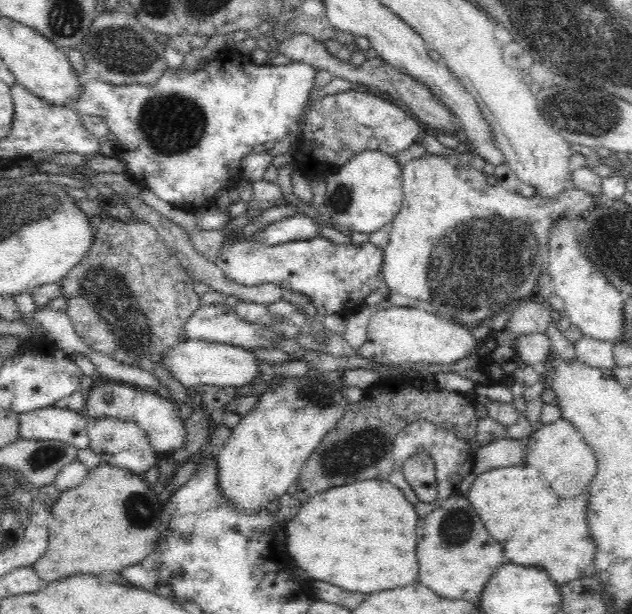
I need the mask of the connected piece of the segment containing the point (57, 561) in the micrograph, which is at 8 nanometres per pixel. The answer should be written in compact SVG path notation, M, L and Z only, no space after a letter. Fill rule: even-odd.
M102 463L90 470L78 488L61 492L60 498L50 508L52 516L48 522L48 550L32 564L42 584L80 572L120 572L124 566L138 564L140 560L144 560L156 548L156 542L160 538L160 529L154 526L159 526L162 511L160 508L150 510L150 506L156 506L150 504L150 500L156 498L154 494L148 490L146 480L140 480L138 474L108 463ZM156 514L160 514L160 518ZM134 516L154 516L158 520L150 518L148 526L138 526L132 522Z

